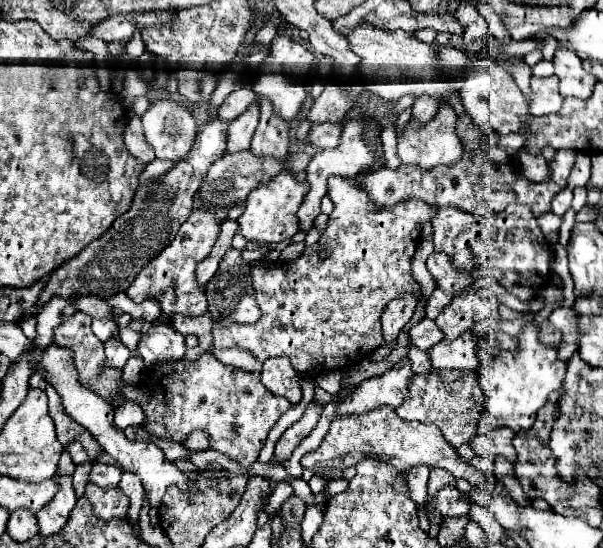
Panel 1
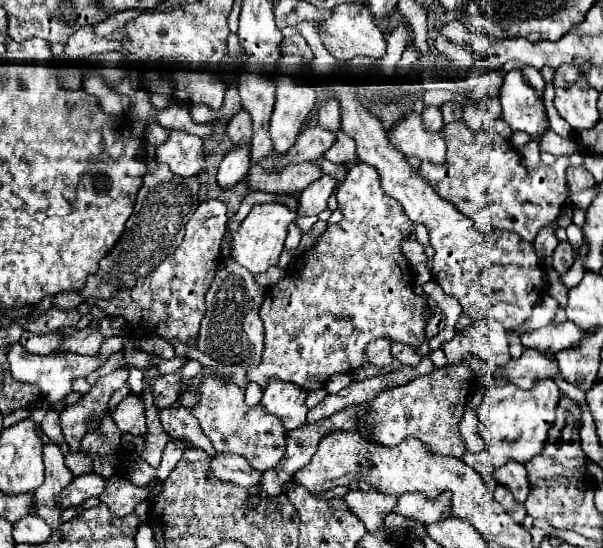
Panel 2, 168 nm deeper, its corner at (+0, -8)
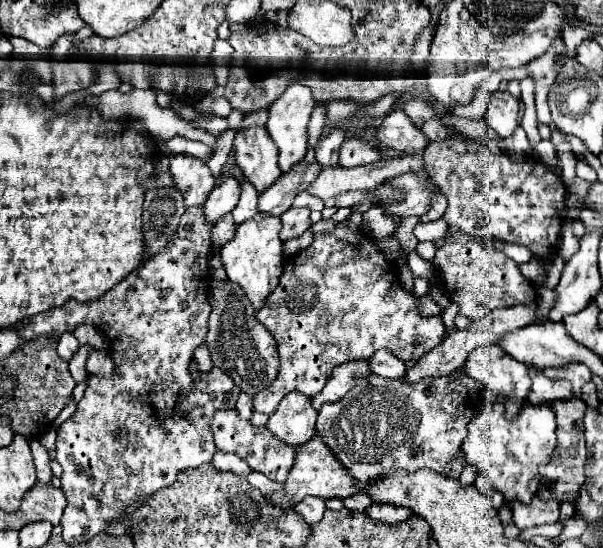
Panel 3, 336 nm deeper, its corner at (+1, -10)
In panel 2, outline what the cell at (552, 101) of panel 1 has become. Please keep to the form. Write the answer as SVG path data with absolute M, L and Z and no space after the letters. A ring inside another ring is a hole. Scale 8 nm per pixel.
M510 70L506 74L500 92L500 106L500 118L512 130L522 130L536 136L548 126L544 102L536 96L534 88L524 82L520 70Z

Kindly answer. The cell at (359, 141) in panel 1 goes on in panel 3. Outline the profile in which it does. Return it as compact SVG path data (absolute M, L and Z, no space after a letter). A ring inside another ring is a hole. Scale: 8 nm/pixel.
M289 208L285 214L281 214L282 228L280 238L282 242L297 238L312 225L309 220L311 210L309 208Z

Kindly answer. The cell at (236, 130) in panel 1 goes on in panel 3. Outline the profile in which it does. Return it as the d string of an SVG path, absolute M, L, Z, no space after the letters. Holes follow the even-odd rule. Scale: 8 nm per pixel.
M223 176L223 180L219 182L219 186L213 188L203 206L209 222L215 224L223 214L231 212L239 202L239 192L241 192L239 180L235 176Z

